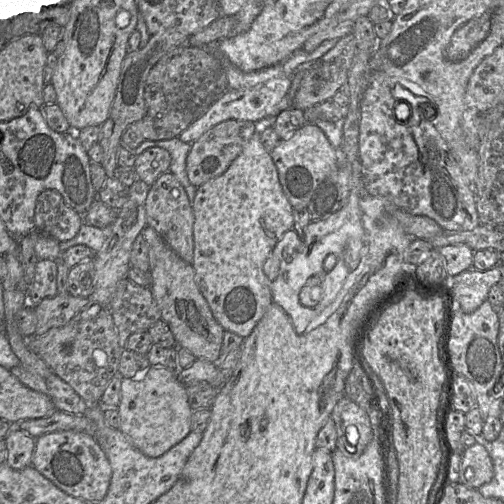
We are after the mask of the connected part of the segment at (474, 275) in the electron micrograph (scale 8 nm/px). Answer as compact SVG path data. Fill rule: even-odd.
M501 262L495 267L485 271L479 271L472 267L450 278L446 285L453 299L454 310L455 307L458 307L465 313L474 312L487 299L490 288L501 279L501 268Z

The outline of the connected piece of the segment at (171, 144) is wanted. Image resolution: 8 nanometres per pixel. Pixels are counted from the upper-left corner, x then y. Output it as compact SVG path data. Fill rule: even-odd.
M178 137L162 141L145 141L138 146L134 153L136 156L142 154L145 150L152 147L159 147L167 150L171 157L169 171L177 178L185 189L190 203L193 206L194 197L197 188L189 181L186 171L186 160L192 144L182 142Z

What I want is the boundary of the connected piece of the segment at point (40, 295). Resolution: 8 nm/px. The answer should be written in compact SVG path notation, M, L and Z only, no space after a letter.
M47 259L34 262L33 278L25 292L24 307L35 308L45 298L56 295L54 263Z

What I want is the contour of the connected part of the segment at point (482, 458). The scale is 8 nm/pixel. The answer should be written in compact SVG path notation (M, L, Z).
M481 441L466 447L461 454L459 482L469 488L478 489L489 483L493 476L491 457Z

